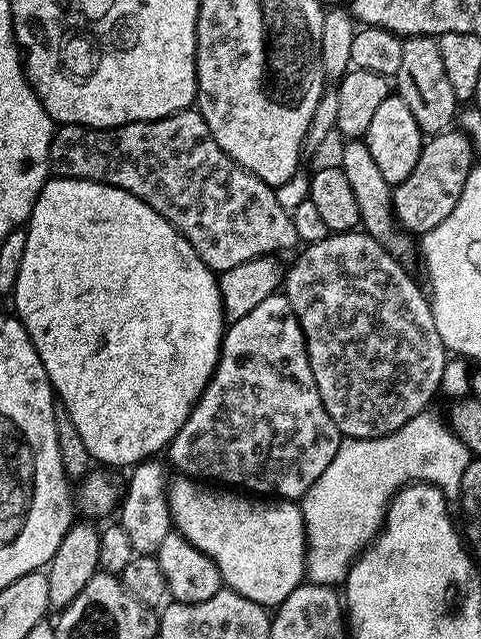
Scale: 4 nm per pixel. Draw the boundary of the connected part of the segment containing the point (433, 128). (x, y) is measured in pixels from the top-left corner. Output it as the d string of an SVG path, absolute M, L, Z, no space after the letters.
M406 36L403 39L403 66L399 66L395 77L395 92L407 102L407 110L415 114L415 122L422 133L436 134L446 131L457 116L459 102L451 82L447 79L447 70L443 70L443 58L439 55L439 46L432 36Z

